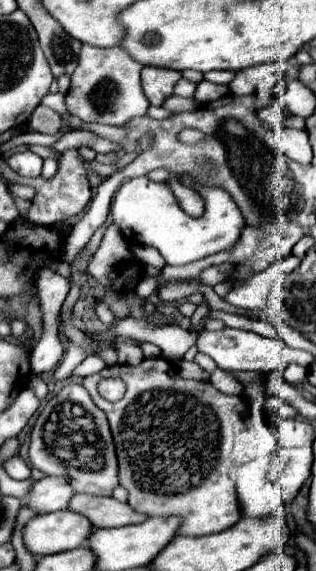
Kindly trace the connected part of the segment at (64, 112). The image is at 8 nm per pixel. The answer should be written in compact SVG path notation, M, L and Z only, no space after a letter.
M48 93L48 95L42 99L42 103L60 113L60 117L62 117L62 129L70 127L70 121L68 121L68 115L70 115L70 113L68 113L68 109L66 109L66 105L64 105L64 95L62 95L62 93Z

